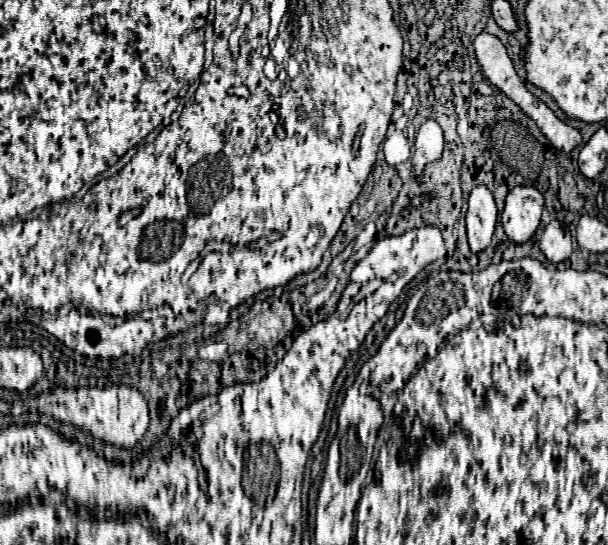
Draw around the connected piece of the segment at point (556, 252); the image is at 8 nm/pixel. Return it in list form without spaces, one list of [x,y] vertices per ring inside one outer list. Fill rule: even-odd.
[[[550,221],[542,235],[540,235],[540,251],[546,255],[546,259],[550,263],[560,263],[564,259],[570,257],[572,253],[572,239],[570,239],[570,233],[564,225],[560,225],[558,221]]]

